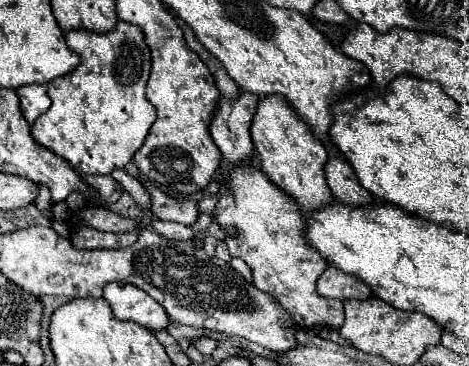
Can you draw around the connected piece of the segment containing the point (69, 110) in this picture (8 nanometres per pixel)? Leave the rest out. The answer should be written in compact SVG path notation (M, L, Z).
M119 21L111 33L95 35L85 29L77 29L77 31L69 31L65 39L71 51L79 53L81 63L73 73L47 83L51 107L31 125L31 137L45 149L69 161L71 167L79 173L93 175L93 173L111 173L113 169L123 169L131 161L133 153L143 145L153 121L157 119L153 105L145 97L145 83L151 71L151 63L149 63L151 53L145 45L143 31L137 25Z

